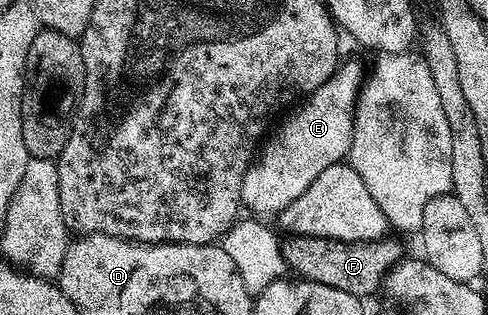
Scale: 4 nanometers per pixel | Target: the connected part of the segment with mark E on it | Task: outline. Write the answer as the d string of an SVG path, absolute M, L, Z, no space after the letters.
M346 62L336 69L333 77L321 84L321 88L308 94L290 111L292 114L280 124L275 135L272 133L266 139L267 147L265 142L245 172L239 201L246 209L248 206L252 210L248 210L252 215L278 216L297 200L297 196L301 196L301 192L305 192L305 188L309 188L309 184L313 184L317 176L321 176L321 172L325 172L325 168L350 155L355 104L365 81L365 70L355 62Z

